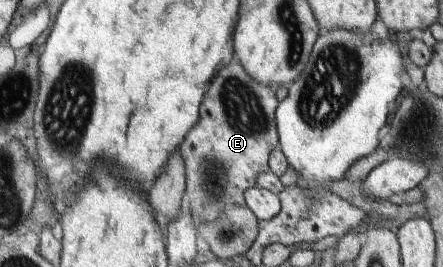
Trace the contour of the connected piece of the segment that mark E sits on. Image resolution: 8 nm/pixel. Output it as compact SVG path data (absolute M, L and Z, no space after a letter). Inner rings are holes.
M235 55L211 81L199 107L198 122L179 145L186 168L185 209L190 210L196 227L200 222L214 222L228 206L245 206L246 190L257 187L258 174L268 172L268 158L272 150L279 147L275 120L278 104L275 88L260 84L248 76Z

